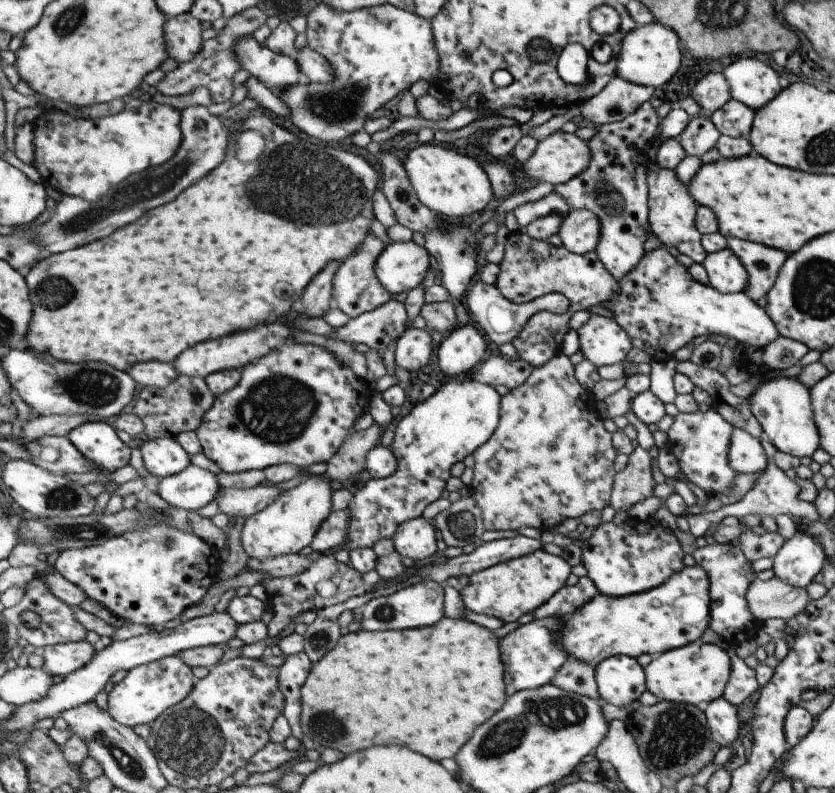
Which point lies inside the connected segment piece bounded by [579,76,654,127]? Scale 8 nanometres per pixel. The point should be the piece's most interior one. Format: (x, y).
(618, 98)

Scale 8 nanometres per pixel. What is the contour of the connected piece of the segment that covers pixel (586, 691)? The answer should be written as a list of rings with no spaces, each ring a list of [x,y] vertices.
[[[571,657],[556,670],[555,676],[549,683],[567,692],[595,700],[599,698],[594,679],[594,668]]]

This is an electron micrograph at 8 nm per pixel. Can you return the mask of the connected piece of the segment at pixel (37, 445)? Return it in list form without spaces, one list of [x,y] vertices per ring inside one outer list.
[[[44,436],[29,442],[25,448],[31,461],[58,475],[101,471],[81,454],[69,437]]]

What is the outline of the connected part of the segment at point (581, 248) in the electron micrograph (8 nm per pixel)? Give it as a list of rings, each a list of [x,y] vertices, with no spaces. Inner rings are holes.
[[[575,209],[563,216],[557,235],[568,251],[576,255],[591,252],[599,238],[598,218],[585,209]]]

